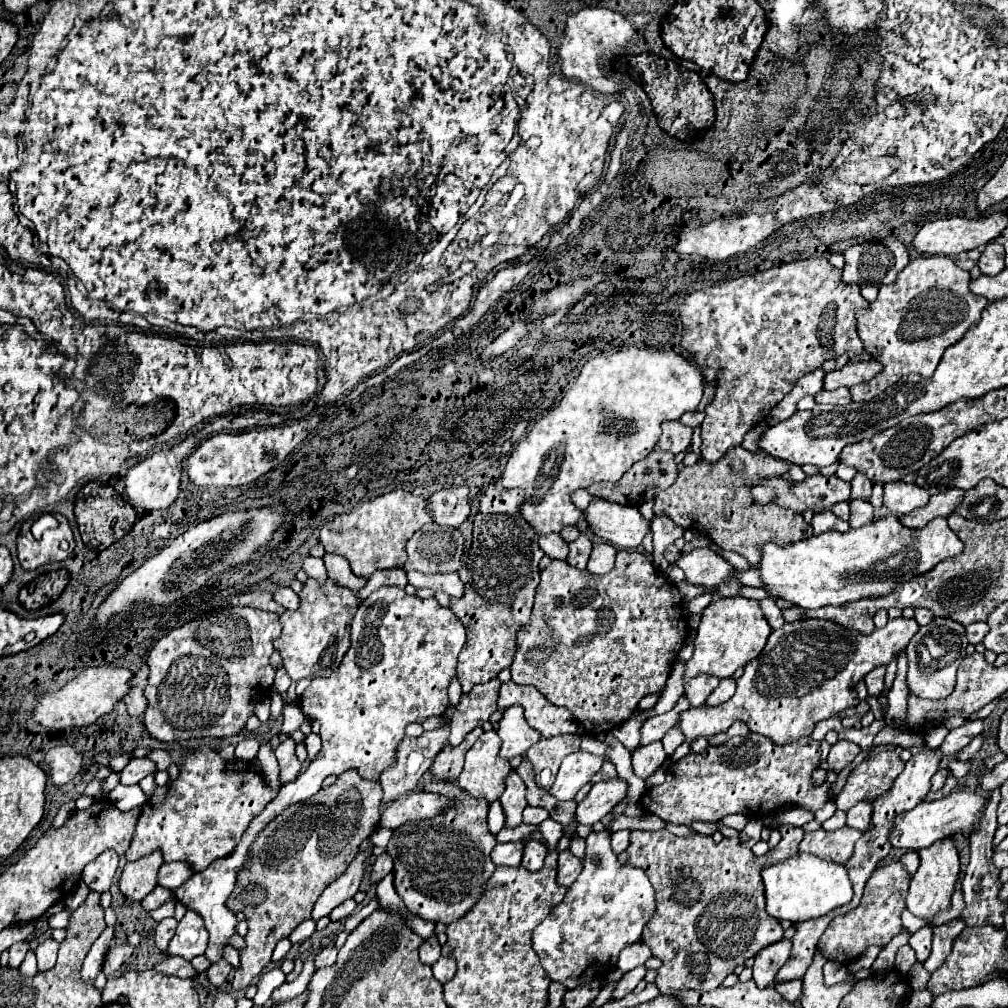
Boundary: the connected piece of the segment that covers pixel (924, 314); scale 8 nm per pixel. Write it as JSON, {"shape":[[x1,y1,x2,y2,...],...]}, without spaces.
{"shape":[[931,256,915,258,897,276,897,282,879,288,879,296,871,308,857,314,857,332,865,350,873,352,875,360,883,362,883,372,871,382,853,386,853,402,871,400,911,372,923,378,933,376,943,352,981,320,981,312,989,304,985,296,977,296,969,290,969,282,969,272,961,270,949,256]]}

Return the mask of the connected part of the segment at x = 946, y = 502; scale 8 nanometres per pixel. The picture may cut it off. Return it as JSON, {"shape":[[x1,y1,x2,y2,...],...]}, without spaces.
{"shape":[[953,488,953,490,945,490,941,494,933,494,925,506,913,510,911,514,901,516,899,520,907,528,921,528,927,522,935,520,937,516,943,516,943,518,951,516,957,510,957,506,963,502,963,498,965,498,965,490,961,490,961,488,959,490]]}

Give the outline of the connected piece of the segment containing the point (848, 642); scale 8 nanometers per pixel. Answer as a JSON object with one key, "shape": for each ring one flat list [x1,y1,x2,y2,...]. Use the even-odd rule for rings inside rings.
{"shape":[[915,618,889,620,885,628,875,628,869,636,829,620,797,620,773,630,761,656,747,662,743,676,737,680,735,694,725,704,699,706,681,712,677,728,683,732,685,740,673,754,673,762,689,754,689,748,697,738,711,738,725,732,737,720,777,744,809,736,815,722,857,706,859,698,855,694,855,684,875,666,889,664,893,654,907,648,917,630,919,624]]}

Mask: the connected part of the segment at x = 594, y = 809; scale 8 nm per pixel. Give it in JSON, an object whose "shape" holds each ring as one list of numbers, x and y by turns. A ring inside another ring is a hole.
{"shape":[[621,776,607,778,593,784,589,794,577,806,577,822,589,826,599,822,605,814,611,812,615,804,619,804,625,798,627,786,629,784]]}

